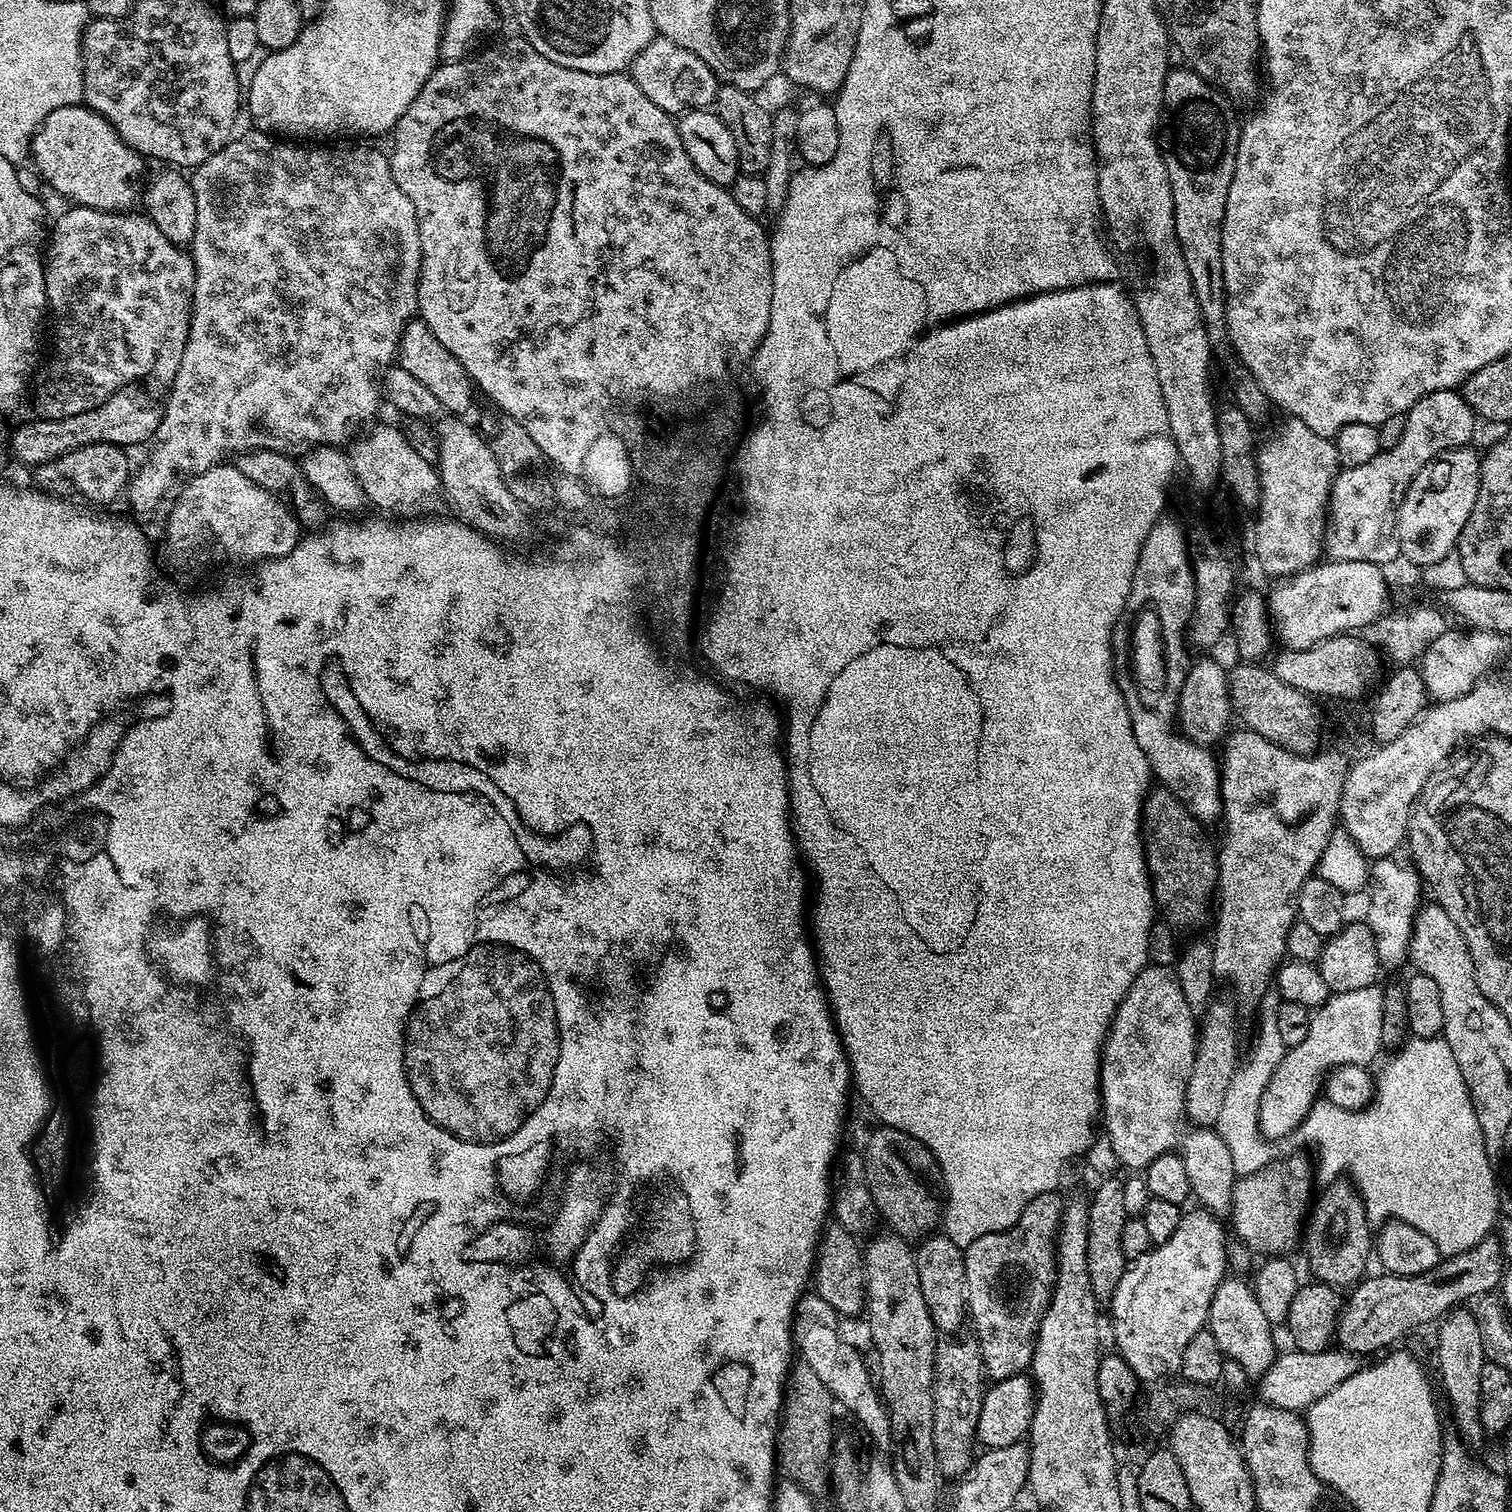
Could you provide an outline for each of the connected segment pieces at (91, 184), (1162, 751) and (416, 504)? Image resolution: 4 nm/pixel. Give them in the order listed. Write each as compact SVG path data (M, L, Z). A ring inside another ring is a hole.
M83 103L74 106L62 106L54 110L45 118L40 129L32 135L30 145L31 163L36 163L36 168L40 171L40 176L57 192L60 196L72 200L73 205L81 208L93 208L103 212L124 212L132 203L138 200L138 184L136 188L135 180L139 178L140 171L146 164L145 157L133 150L114 130L114 126L102 114L98 114L94 109L85 106Z
M1164 732L1164 748L1152 748L1148 744L1145 750L1148 764L1152 767L1152 775L1163 787L1181 800L1190 810L1190 814L1201 824L1211 825L1211 820L1219 821L1222 816L1220 806L1220 766L1218 756L1211 747L1193 744L1183 735L1172 740L1168 732Z
M399 427L376 428L369 436L362 436L351 445L350 459L354 474L364 491L365 501L371 507L373 504L381 508L384 511L381 513L392 518L420 518L431 513L428 511L436 495L439 497L442 492L440 473L433 461L422 458L422 454L410 446Z

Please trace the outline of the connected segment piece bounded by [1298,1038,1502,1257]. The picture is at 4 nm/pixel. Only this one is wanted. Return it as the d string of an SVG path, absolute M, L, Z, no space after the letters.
M1409 1038L1389 1056L1392 1057L1385 1062L1380 1076L1378 1072L1375 1077L1373 1103L1360 1112L1351 1112L1321 1099L1300 1123L1298 1136L1316 1151L1314 1176L1321 1185L1327 1186L1345 1174L1350 1177L1360 1191L1369 1224L1379 1226L1399 1218L1422 1230L1426 1238L1436 1236L1448 1248L1447 1255L1456 1256L1491 1237L1496 1215L1499 1217L1502 1212L1498 1177L1488 1160L1468 1087L1458 1062L1454 1062L1454 1054L1450 1054L1450 1046L1442 1038Z

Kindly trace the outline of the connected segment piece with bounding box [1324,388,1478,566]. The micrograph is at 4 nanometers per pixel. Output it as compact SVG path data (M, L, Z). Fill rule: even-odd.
M1443 388L1434 394L1426 394L1419 402L1412 407L1406 414L1406 430L1402 430L1402 438L1398 438L1398 446L1382 450L1374 458L1370 458L1370 462L1366 462L1363 466L1354 466L1353 468L1345 468L1336 473L1336 480L1332 483L1332 497L1328 500L1328 531L1324 533L1324 552L1328 560L1341 560L1342 562L1374 562L1381 566L1388 566L1395 556L1401 555L1400 540L1396 536L1396 514L1400 511L1400 503L1404 501L1406 490L1411 486L1412 480L1417 474L1427 466L1434 457L1446 452L1450 448L1462 448L1473 443L1472 435L1476 432L1476 424L1478 425L1478 417L1472 411L1472 407L1468 405L1459 391Z

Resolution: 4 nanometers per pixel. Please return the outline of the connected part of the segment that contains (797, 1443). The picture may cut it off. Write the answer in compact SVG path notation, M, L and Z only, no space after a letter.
M802 1362L791 1365L784 1390L784 1406L776 1430L776 1462L781 1473L813 1498L830 1488L830 1461L834 1451L832 1440L832 1408L830 1390L822 1386L818 1374Z

